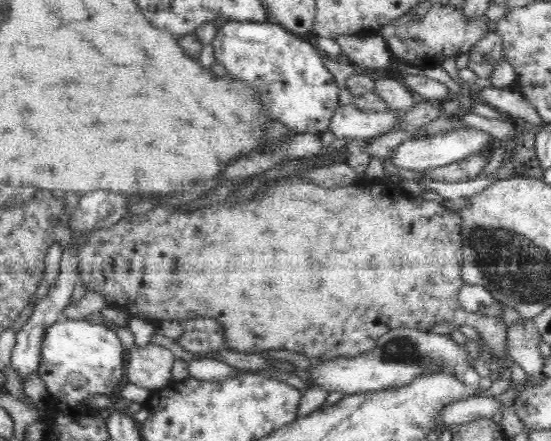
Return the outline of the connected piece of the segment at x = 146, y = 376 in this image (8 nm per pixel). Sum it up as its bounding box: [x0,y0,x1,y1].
[127,344,175,391]

